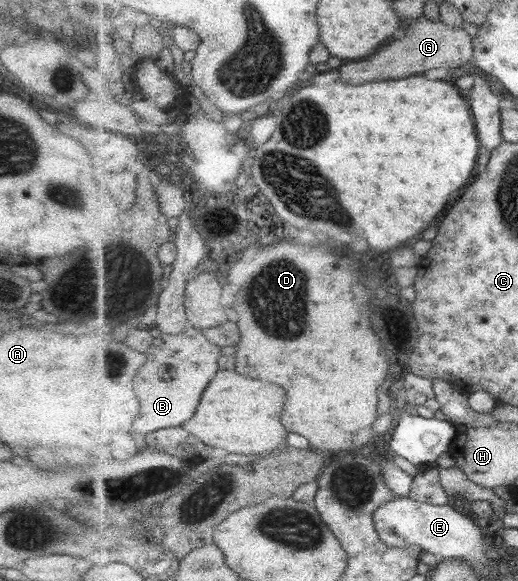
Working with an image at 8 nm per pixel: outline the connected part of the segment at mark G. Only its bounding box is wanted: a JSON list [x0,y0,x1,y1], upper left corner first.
[339,17,474,84]

